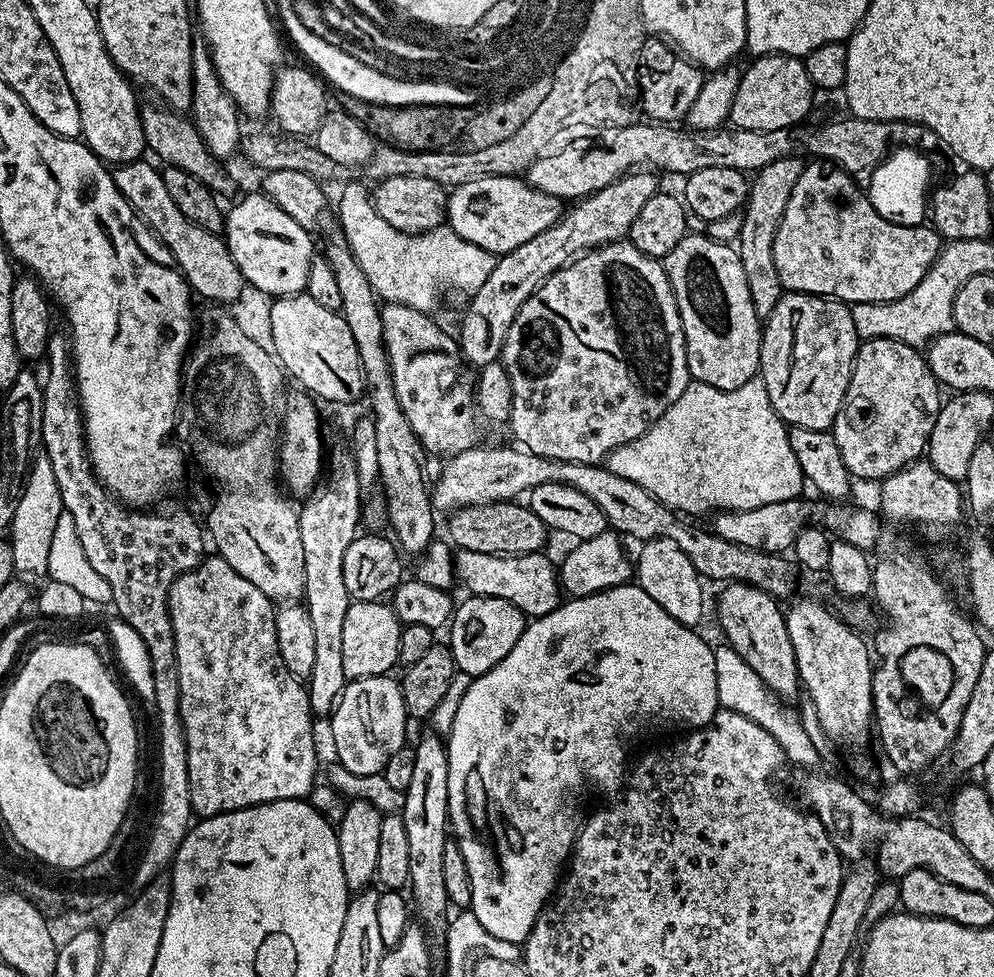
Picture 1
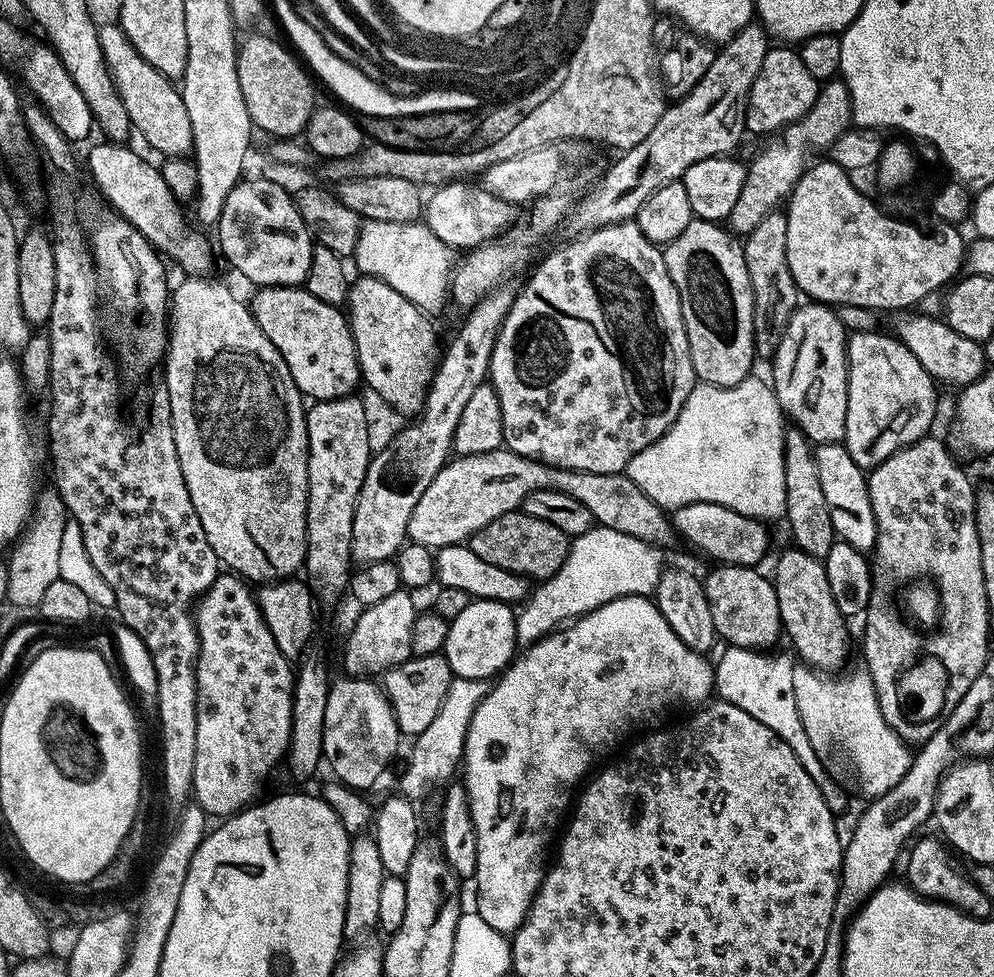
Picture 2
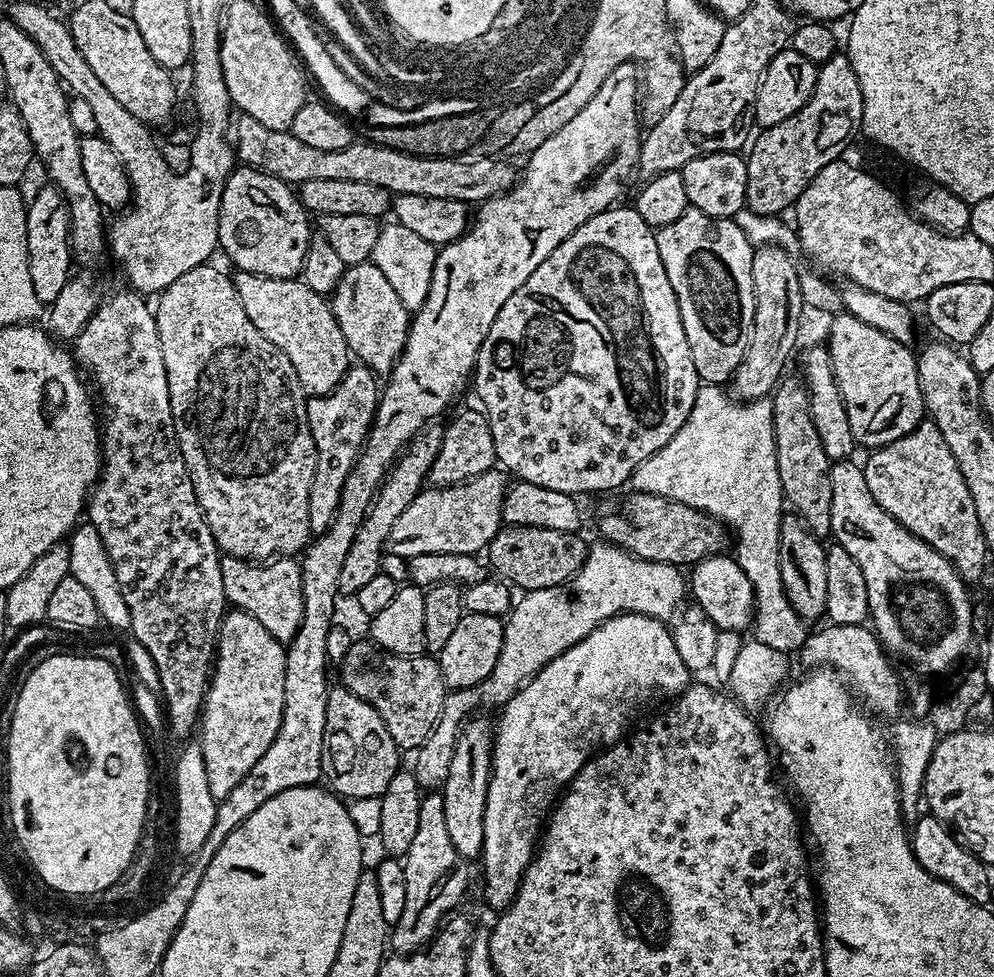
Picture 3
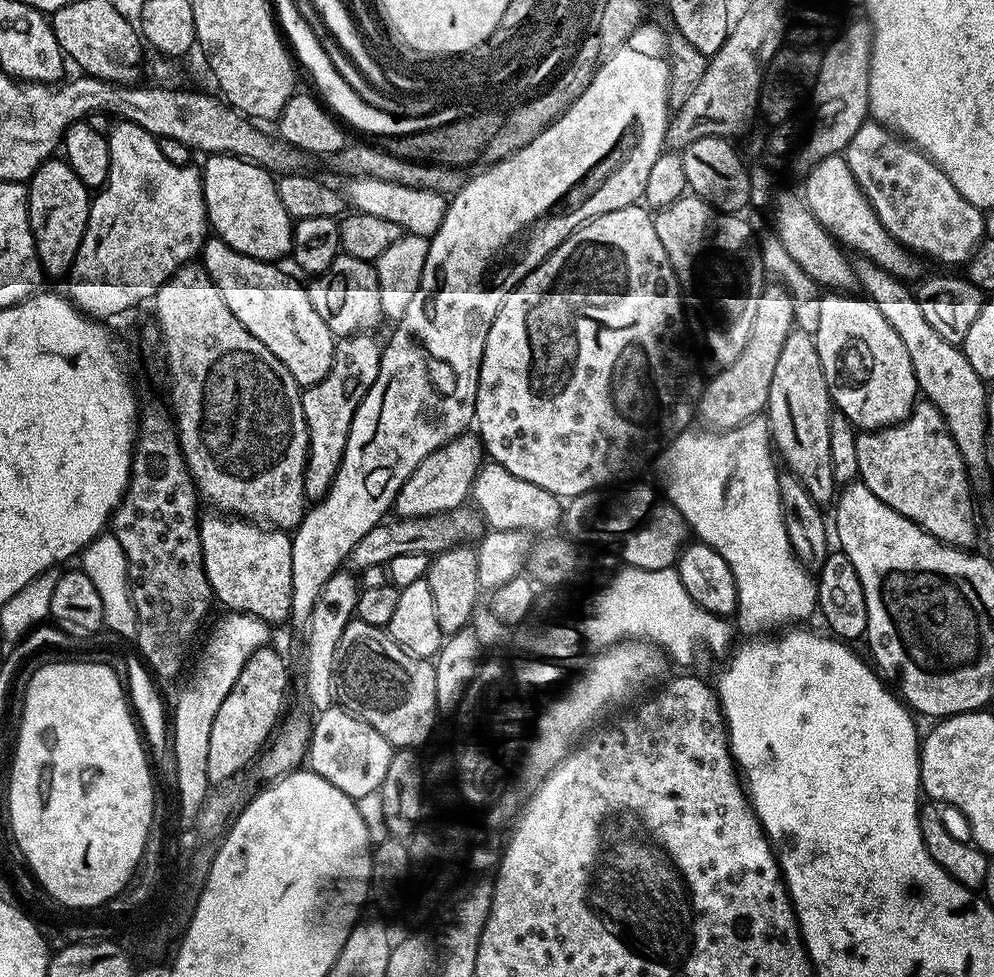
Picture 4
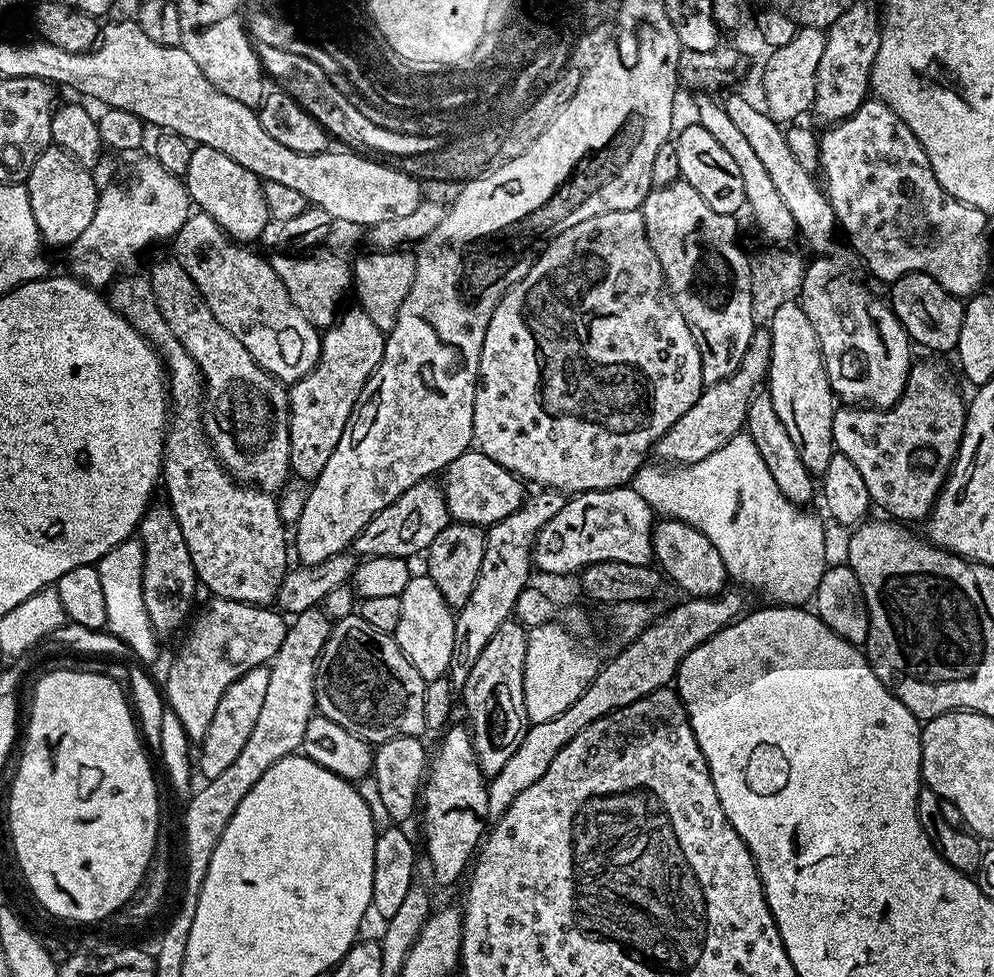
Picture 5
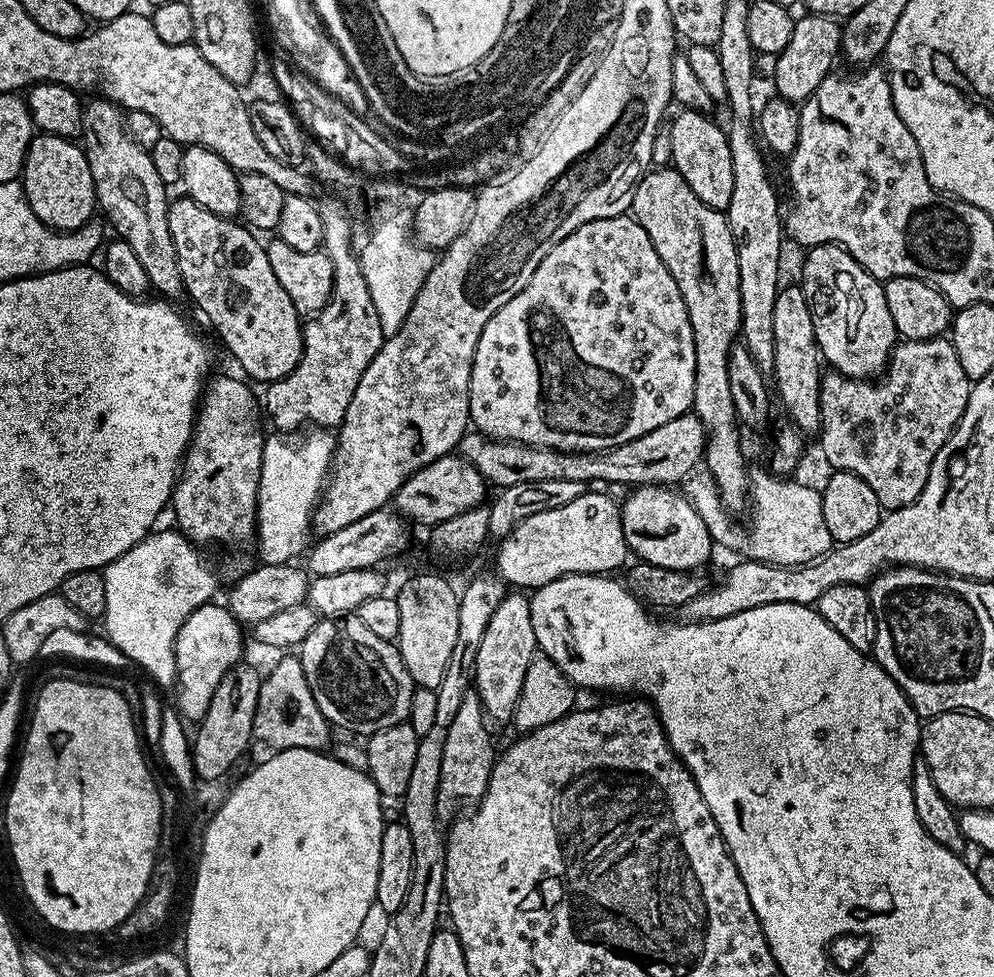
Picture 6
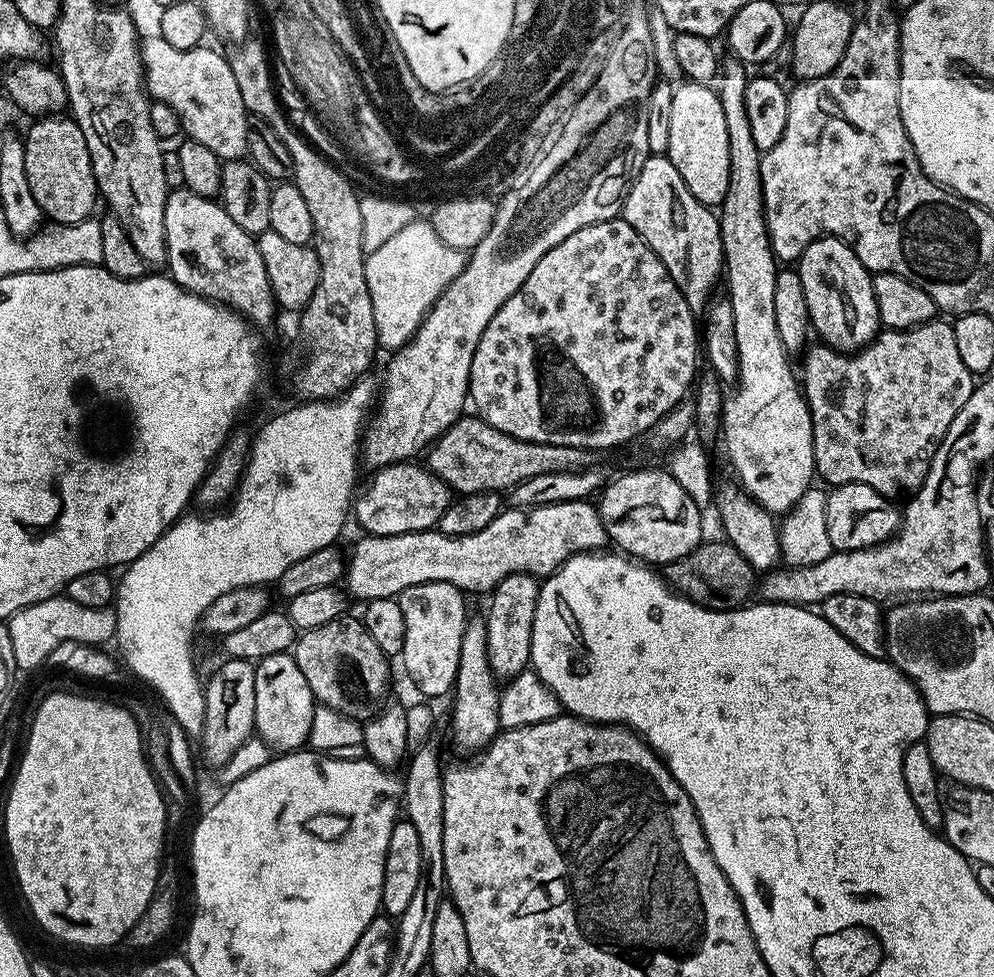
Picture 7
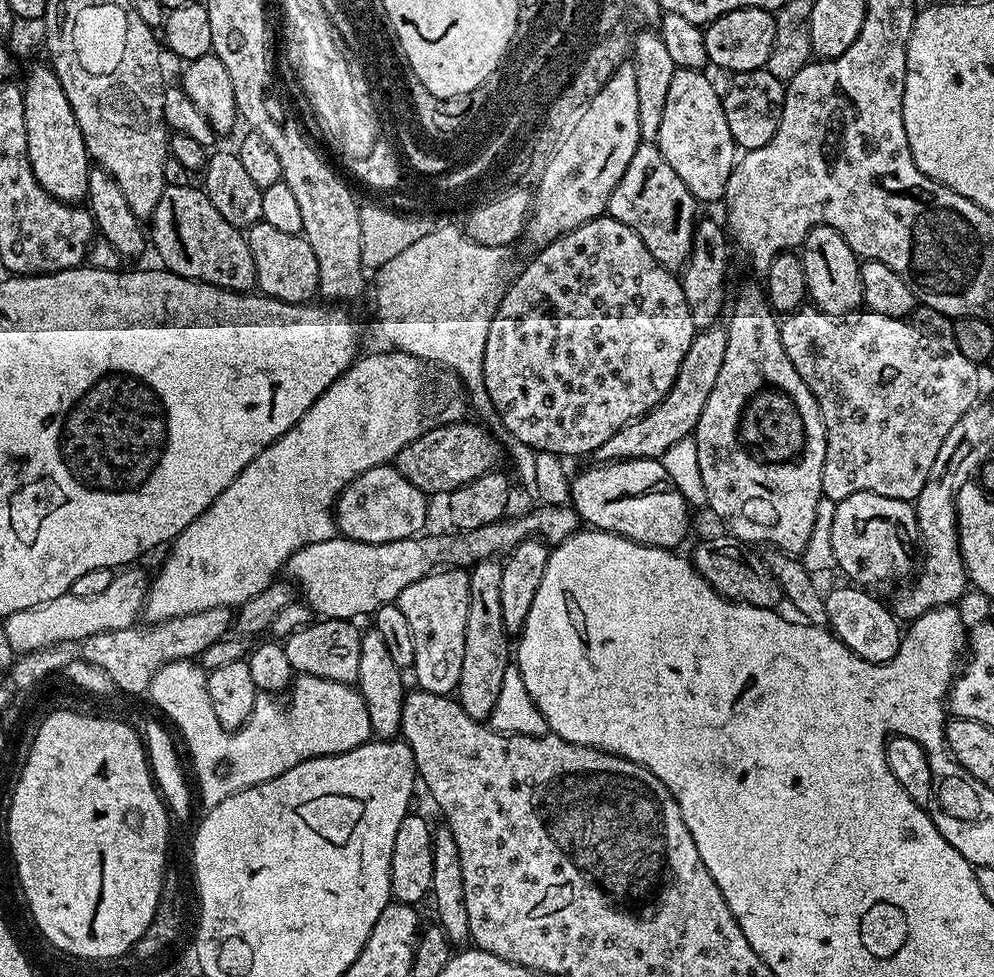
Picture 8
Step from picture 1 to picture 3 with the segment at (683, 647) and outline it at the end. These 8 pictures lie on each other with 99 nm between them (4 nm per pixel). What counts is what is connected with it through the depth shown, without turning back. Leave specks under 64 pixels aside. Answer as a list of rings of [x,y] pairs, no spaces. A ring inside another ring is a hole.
[[[624,612],[621,616],[615,616],[606,622],[602,622],[589,636],[582,638],[574,646],[567,648],[562,654],[558,654],[558,658],[554,658],[549,664],[546,664],[537,676],[531,676],[509,698],[508,703],[503,705],[501,712],[504,713],[501,714],[500,720],[498,716],[494,724],[496,743],[492,754],[492,781],[488,787],[486,818],[484,819],[484,851],[482,853],[482,861],[484,860],[484,896],[488,899],[490,907],[496,908],[495,910],[503,910],[515,898],[516,891],[520,885],[520,879],[524,876],[524,871],[528,869],[528,864],[532,861],[532,857],[537,851],[538,841],[541,839],[542,829],[546,824],[546,817],[553,811],[554,805],[557,803],[561,793],[567,789],[572,779],[582,770],[584,763],[592,759],[597,752],[615,744],[618,740],[624,739],[626,733],[633,727],[634,721],[632,719],[647,704],[656,704],[659,700],[664,700],[663,702],[671,701],[688,687],[690,671],[685,662],[682,662],[682,657],[678,654],[678,649],[674,644],[672,635],[673,633],[665,621],[655,620],[654,617],[647,616],[646,614]]]

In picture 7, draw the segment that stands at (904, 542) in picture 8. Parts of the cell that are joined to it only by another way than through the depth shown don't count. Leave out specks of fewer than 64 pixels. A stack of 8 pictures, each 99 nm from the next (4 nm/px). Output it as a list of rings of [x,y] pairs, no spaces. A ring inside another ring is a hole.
[[[838,484],[828,492],[826,502],[826,534],[830,534],[833,549],[838,552],[853,552],[882,544],[896,535],[901,513],[887,496],[878,494],[865,484]]]

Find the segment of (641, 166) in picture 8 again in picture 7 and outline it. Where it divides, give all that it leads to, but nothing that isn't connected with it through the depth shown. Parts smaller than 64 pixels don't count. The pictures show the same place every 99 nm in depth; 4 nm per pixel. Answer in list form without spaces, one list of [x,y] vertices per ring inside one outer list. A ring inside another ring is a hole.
[[[649,155],[642,170],[636,173],[622,201],[622,218],[638,230],[666,266],[693,313],[703,313],[713,295],[716,279],[719,276],[721,279],[724,272],[720,221],[709,205],[698,202],[698,198],[690,194],[686,182],[682,182],[682,174],[674,170],[667,155]]]

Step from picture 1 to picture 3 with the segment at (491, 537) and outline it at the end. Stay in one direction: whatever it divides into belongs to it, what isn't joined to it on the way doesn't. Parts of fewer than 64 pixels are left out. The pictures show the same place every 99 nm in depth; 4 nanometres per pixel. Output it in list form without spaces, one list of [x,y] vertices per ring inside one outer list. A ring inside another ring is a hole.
[[[546,526],[501,527],[500,533],[488,543],[487,563],[499,579],[524,592],[542,590],[550,586],[565,584],[586,562],[589,541],[583,540],[580,532],[546,530]],[[517,584],[517,585],[516,585]]]

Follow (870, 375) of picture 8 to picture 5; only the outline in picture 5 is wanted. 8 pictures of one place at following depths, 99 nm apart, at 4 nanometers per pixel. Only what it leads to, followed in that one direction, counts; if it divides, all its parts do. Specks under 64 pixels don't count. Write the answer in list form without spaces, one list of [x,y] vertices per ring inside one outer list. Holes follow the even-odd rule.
[[[924,360],[913,363],[908,369],[908,381],[902,390],[902,394],[898,398],[898,402],[894,402],[888,408],[873,408],[871,406],[840,406],[837,407],[834,414],[834,426],[832,427],[832,442],[835,451],[846,454],[846,458],[850,458],[850,462],[854,462],[854,467],[862,473],[862,478],[866,482],[866,490],[872,495],[872,504],[875,507],[885,508],[889,517],[895,518],[897,521],[904,520],[920,520],[923,521],[928,513],[932,511],[932,507],[936,505],[936,499],[940,493],[940,487],[944,485],[944,479],[948,477],[948,471],[952,469],[952,463],[956,457],[958,446],[964,437],[964,418],[966,415],[966,400],[960,397],[960,392],[944,377],[944,372],[932,360]]]

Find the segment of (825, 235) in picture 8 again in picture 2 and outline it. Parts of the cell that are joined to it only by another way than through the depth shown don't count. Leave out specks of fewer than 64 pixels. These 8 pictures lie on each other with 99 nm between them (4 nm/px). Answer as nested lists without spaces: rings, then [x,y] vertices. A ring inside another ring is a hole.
[[[880,331],[853,332],[848,337],[848,405],[846,406],[846,434],[842,443],[844,449],[850,454],[850,458],[854,458],[854,462],[858,462],[858,466],[865,470],[876,468],[883,460],[890,458],[890,454],[894,454],[898,450],[902,450],[906,446],[910,446],[914,442],[921,440],[924,436],[929,435],[933,431],[932,423],[936,420],[937,381],[922,368],[922,363],[918,362],[918,359],[907,349],[900,339],[897,339],[892,334],[887,336],[886,333]]]

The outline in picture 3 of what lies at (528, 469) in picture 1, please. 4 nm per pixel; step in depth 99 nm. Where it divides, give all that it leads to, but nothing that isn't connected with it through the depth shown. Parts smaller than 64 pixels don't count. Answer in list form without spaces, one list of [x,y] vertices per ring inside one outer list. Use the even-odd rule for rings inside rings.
[[[499,467],[478,474],[461,484],[425,487],[402,510],[390,530],[387,551],[411,558],[418,554],[466,554],[476,556],[500,533],[504,519],[504,496],[510,487],[510,476]]]

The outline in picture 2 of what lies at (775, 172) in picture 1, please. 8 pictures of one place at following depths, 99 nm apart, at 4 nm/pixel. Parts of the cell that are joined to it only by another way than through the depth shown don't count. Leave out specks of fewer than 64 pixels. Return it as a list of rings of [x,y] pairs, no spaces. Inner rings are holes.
[[[777,210],[766,214],[750,235],[743,237],[746,270],[752,279],[752,301],[754,302],[754,330],[756,331],[756,355],[764,362],[771,361],[780,341],[781,330],[786,327],[792,312],[798,306],[798,289],[786,262],[787,215]]]

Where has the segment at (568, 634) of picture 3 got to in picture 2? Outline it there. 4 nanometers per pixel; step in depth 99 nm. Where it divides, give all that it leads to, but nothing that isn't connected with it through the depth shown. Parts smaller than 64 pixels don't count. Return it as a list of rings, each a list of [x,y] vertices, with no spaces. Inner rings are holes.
[[[593,526],[581,536],[571,537],[562,570],[537,583],[519,605],[516,612],[517,641],[524,646],[535,644],[576,617],[598,610],[598,606],[606,606],[606,602],[618,598],[651,597],[666,569],[664,555],[655,544],[642,542],[642,538],[630,538],[630,534],[599,526]],[[457,676],[450,682],[450,690],[446,690],[446,698],[442,698],[442,706],[438,715],[422,734],[418,734],[411,741],[412,757],[408,760],[408,769],[400,776],[399,791],[405,798],[413,802],[421,802],[436,787],[447,785],[457,775],[464,759],[464,743],[466,734],[470,730],[470,718],[474,718],[474,710],[486,698],[490,687],[488,680],[478,678],[462,678]]]

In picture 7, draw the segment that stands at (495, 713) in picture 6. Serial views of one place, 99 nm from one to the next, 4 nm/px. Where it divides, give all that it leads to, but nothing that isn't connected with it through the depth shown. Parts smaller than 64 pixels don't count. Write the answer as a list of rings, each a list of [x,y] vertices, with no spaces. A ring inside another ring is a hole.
[[[515,572],[502,578],[502,582],[498,582],[498,586],[490,593],[492,605],[486,611],[486,646],[497,681],[512,680],[529,667],[532,658],[534,614],[540,602],[541,587],[541,581],[537,577],[525,572]]]

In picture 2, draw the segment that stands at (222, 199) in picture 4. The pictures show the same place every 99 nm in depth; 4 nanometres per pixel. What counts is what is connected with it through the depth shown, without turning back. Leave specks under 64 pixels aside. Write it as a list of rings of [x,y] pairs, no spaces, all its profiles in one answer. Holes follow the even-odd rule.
[[[241,179],[240,183],[234,186],[234,190],[230,190],[226,198],[226,206],[222,206],[218,230],[220,230],[219,251],[221,248],[225,258],[246,279],[253,280],[256,286],[291,288],[303,285],[307,281],[314,239],[311,232],[308,231],[306,222],[303,221],[294,196],[282,186],[275,185],[274,182],[268,180],[246,181]]]

